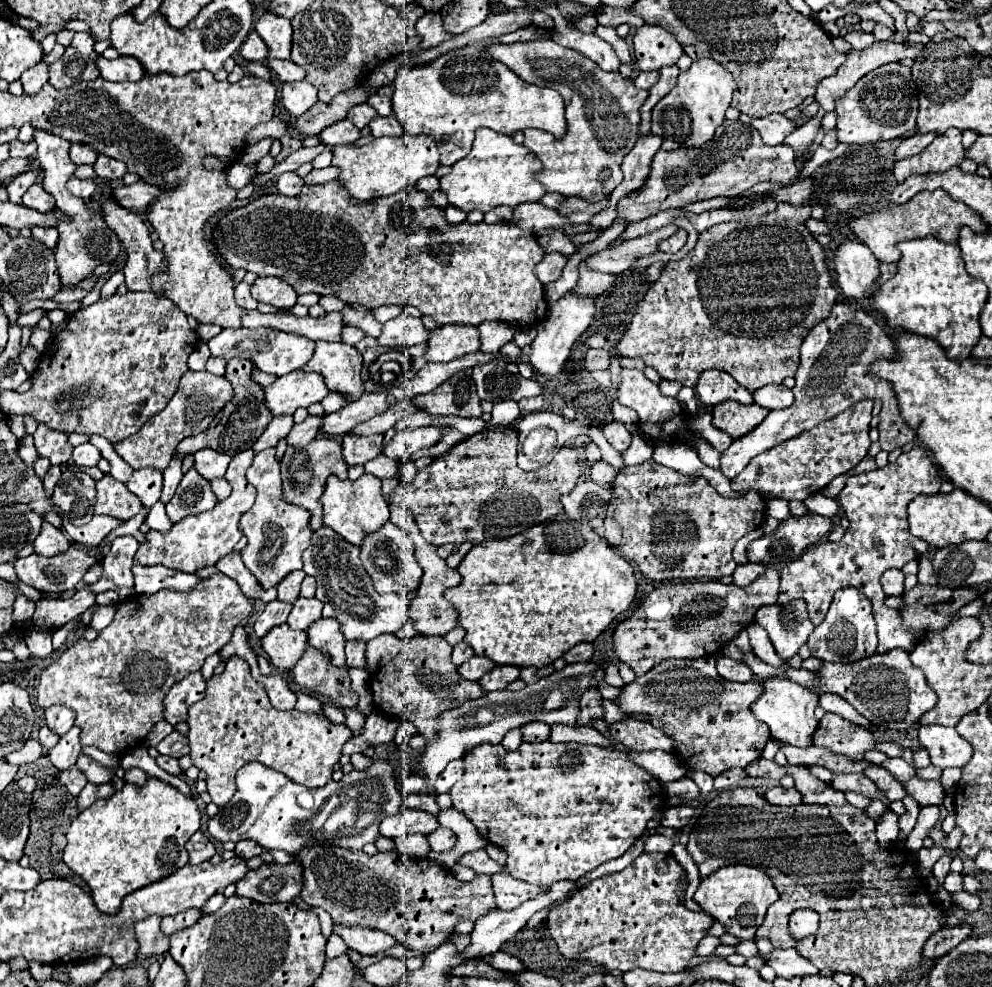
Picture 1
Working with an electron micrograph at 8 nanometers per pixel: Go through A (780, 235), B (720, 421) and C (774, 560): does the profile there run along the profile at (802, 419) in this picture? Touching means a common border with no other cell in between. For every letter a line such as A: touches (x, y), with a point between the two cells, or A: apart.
A: touches (807, 335)
B: touches (753, 428)
C: apart

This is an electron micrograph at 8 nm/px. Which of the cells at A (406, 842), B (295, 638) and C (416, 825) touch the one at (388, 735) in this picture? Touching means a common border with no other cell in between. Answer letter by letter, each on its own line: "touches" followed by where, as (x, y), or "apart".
A: apart
B: apart
C: apart

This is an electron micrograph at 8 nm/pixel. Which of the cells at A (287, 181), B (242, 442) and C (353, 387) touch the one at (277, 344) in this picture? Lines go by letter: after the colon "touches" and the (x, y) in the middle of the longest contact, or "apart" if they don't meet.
A: apart
B: touches (246, 359)
C: touches (311, 356)

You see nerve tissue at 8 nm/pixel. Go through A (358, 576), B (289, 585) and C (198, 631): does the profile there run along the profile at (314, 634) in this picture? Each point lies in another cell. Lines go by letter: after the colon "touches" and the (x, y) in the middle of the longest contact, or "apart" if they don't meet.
A: touches (337, 621)
B: apart
C: apart

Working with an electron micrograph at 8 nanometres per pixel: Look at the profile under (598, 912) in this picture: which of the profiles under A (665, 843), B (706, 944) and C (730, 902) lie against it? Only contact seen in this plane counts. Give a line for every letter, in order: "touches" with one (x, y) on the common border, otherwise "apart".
A: touches (656, 851)
B: touches (697, 944)
C: touches (708, 914)

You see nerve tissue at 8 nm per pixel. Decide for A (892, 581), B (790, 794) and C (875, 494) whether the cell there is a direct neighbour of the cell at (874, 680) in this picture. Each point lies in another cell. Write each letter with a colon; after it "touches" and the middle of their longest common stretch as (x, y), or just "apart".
A: apart
B: apart
C: touches (894, 649)

